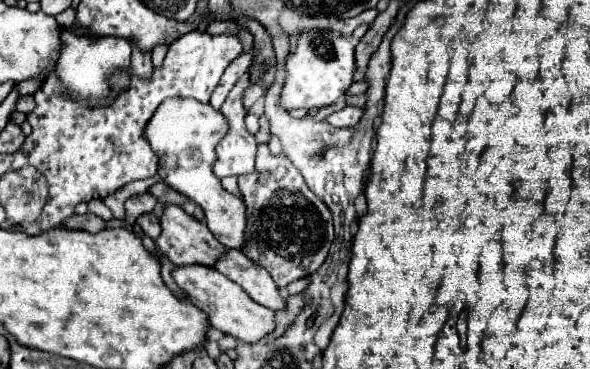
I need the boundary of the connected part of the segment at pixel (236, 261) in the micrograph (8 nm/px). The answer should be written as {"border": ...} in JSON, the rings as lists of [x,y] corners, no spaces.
{"border":[[[226,249],[216,259],[214,269],[218,269],[222,275],[228,275],[234,283],[238,283],[256,303],[268,309],[284,307],[282,291],[276,287],[270,273],[264,267],[250,261],[242,251]]]}

